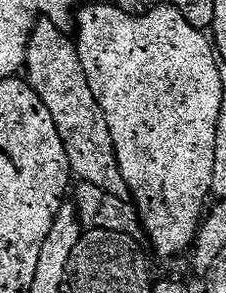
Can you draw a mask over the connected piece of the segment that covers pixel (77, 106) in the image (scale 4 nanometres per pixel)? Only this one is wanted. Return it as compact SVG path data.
M39 23L29 38L29 53L25 57L24 67L29 85L39 95L39 99L43 99L43 107L51 111L51 119L67 151L72 176L81 177L77 179L86 185L99 187L110 197L128 198L131 193L129 184L121 174L107 119L87 83L87 75L83 75L77 46L49 25L52 24Z

